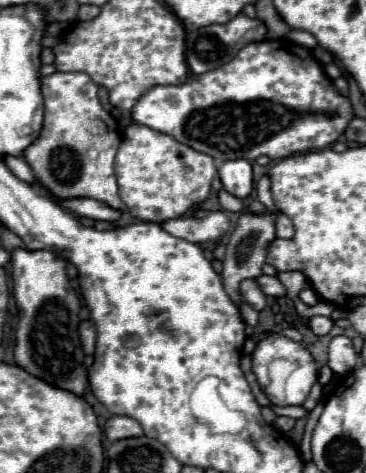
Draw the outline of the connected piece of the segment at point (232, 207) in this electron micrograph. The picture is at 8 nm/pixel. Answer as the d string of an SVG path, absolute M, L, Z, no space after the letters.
M220 191L220 193L218 193L218 201L220 201L220 207L222 207L224 211L232 211L232 213L242 211L242 207L244 207L244 203L242 203L240 199L236 199L234 195L228 195L226 191Z

